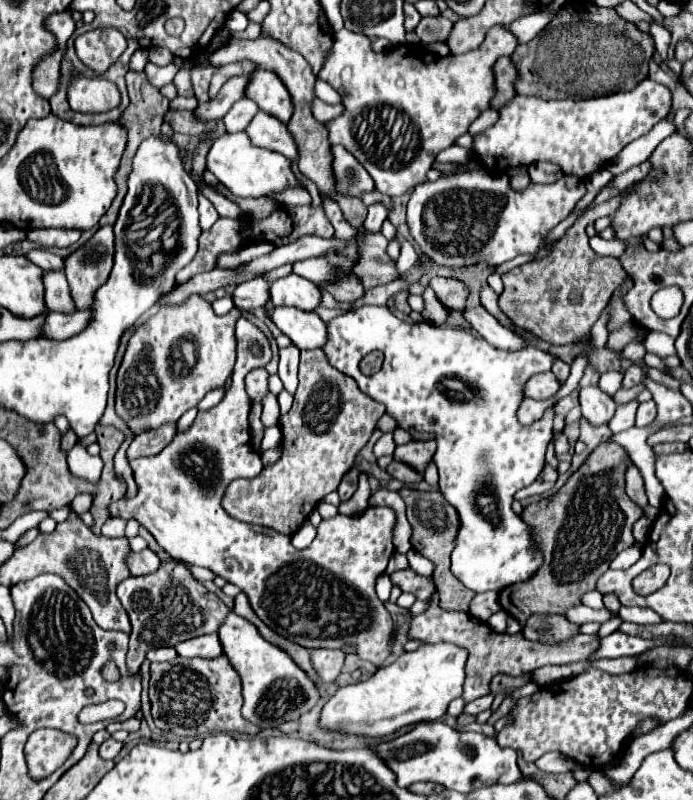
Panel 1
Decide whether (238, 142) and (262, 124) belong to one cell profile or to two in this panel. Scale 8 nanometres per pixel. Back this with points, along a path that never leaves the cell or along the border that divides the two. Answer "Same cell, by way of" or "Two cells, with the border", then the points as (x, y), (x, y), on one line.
Two cells, with the border (244, 132), (249, 136), (253, 145), (269, 149), (269, 151), (276, 151), (288, 157), (291, 161)

